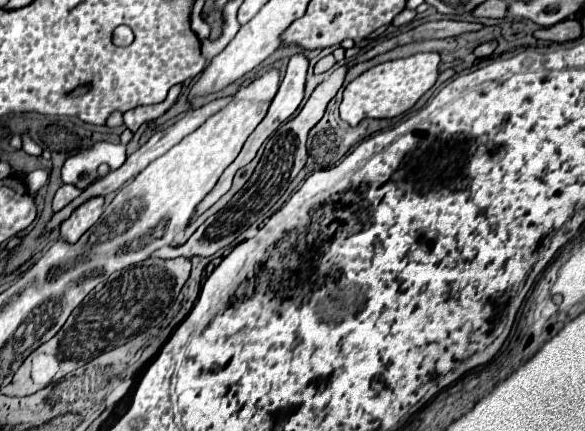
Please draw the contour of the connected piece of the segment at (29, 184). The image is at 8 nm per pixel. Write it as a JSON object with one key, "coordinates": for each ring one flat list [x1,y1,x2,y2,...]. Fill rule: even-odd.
{"coordinates":[[34,170,34,172,30,172,26,176,26,188,30,190,30,194,34,194,46,184,46,180,48,180,48,172,46,170]]}

